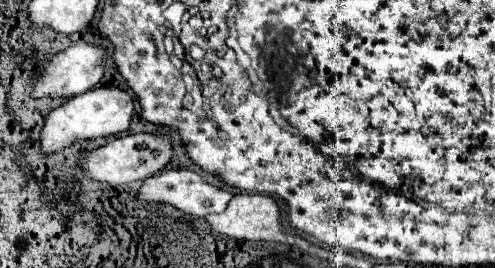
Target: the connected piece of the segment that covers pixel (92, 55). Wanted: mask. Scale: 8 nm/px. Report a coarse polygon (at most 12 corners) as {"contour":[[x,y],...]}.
{"contour":[[77,41],[53,55],[33,97],[75,97],[107,71],[107,51]]}

